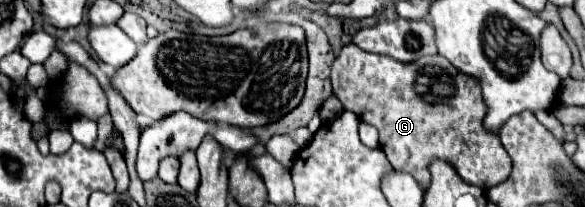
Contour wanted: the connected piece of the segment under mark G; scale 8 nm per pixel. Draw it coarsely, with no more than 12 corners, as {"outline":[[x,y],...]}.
{"outline":[[347,44],[331,82],[423,190],[437,158],[483,190],[511,158],[479,82],[435,54]]}

